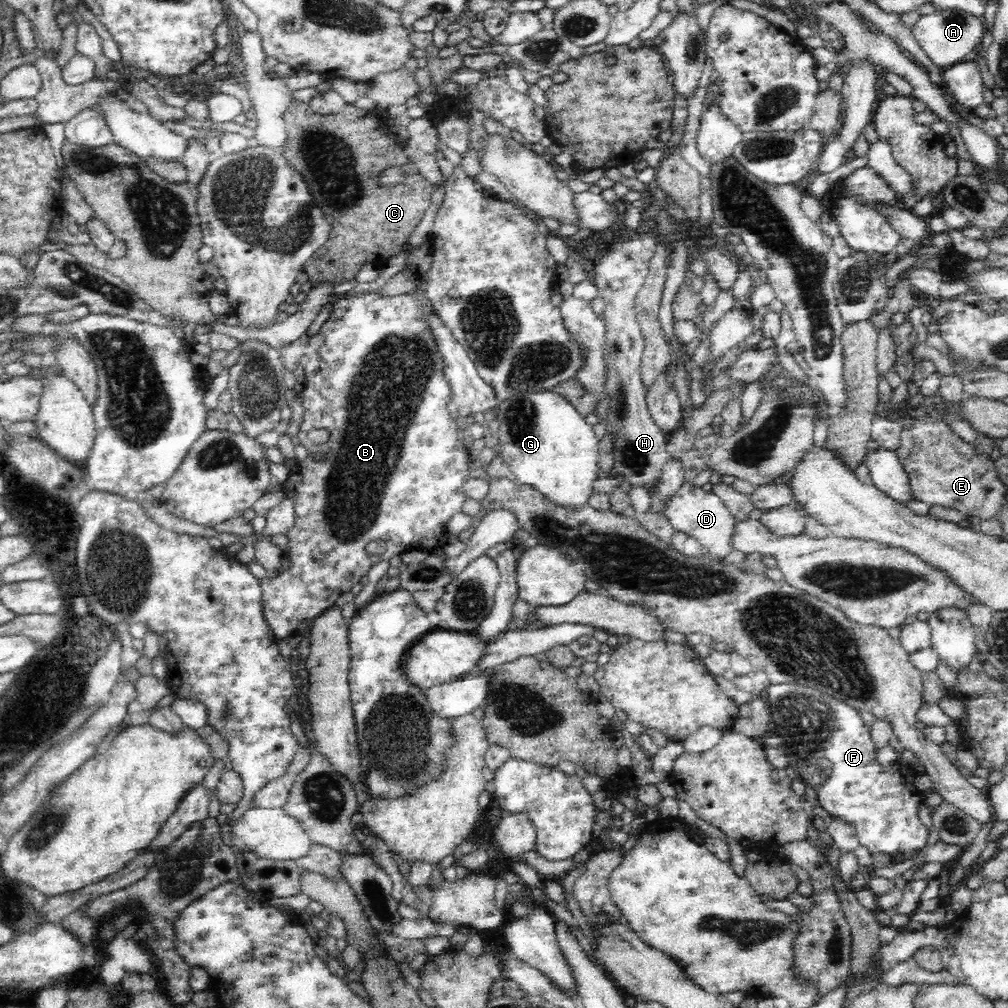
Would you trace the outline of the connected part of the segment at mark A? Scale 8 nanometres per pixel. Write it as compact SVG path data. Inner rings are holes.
M946 9L930 15L921 15L910 32L932 63L943 71L964 62L965 57L978 48L984 27L982 17L974 16L965 10Z

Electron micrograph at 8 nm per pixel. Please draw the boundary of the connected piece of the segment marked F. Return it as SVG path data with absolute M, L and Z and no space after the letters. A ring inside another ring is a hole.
M784 683L784 684L772 684L767 687L767 692L768 692L768 703L770 703L770 708L771 708L771 720L774 722L774 730L770 733L771 735L780 735L780 737L783 738L783 743L780 744L779 747L776 748L781 748L784 753L788 756L789 762L792 767L798 760L808 760L811 758L818 758L818 757L825 757L828 758L832 763L833 763L833 769L831 775L827 778L826 781L824 781L819 787L817 787L817 793L818 793L818 801L820 803L820 806L832 816L834 820L839 820L840 822L845 822L848 826L851 826L854 829L856 838L859 840L860 846L863 846L868 850L868 852L871 852L872 854L876 854L876 852L884 852L884 854L889 854L889 855L898 855L899 853L902 852L918 852L921 851L924 846L927 844L927 839L929 837L929 831L928 828L924 825L922 821L920 821L920 815L918 815L918 808L922 806L922 802L924 801L924 792L920 791L920 789L915 785L915 778L917 777L918 773L916 772L914 766L904 766L904 765L899 765L899 766L889 766L889 767L883 767L878 763L878 760L876 759L876 743L874 743L874 740L872 740L872 735L871 735L871 726L868 726L868 724L864 724L864 720L860 718L860 710L858 710L855 706L850 705L850 703L842 701L842 699L834 697L834 695L829 695L829 694L824 694L824 691L820 691L818 689L809 687L809 686L804 686L804 685L797 685L797 684L792 684L792 683Z

